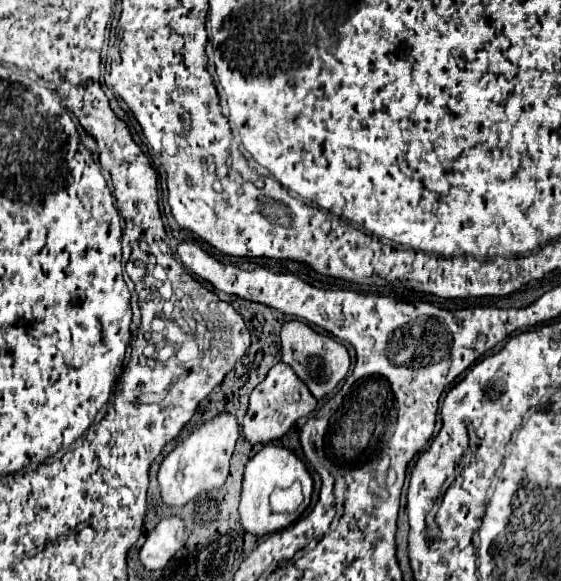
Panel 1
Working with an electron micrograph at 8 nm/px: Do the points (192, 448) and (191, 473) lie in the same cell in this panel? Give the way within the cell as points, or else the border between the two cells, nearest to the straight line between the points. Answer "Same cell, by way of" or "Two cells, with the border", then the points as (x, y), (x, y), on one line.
Same cell, by way of (190, 461)

